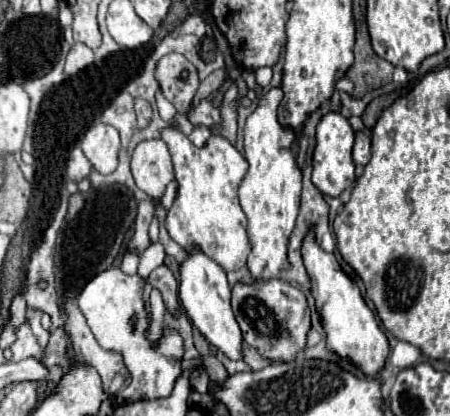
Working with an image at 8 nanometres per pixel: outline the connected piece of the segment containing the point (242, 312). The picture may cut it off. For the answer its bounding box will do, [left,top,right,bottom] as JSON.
[231,278,311,362]

